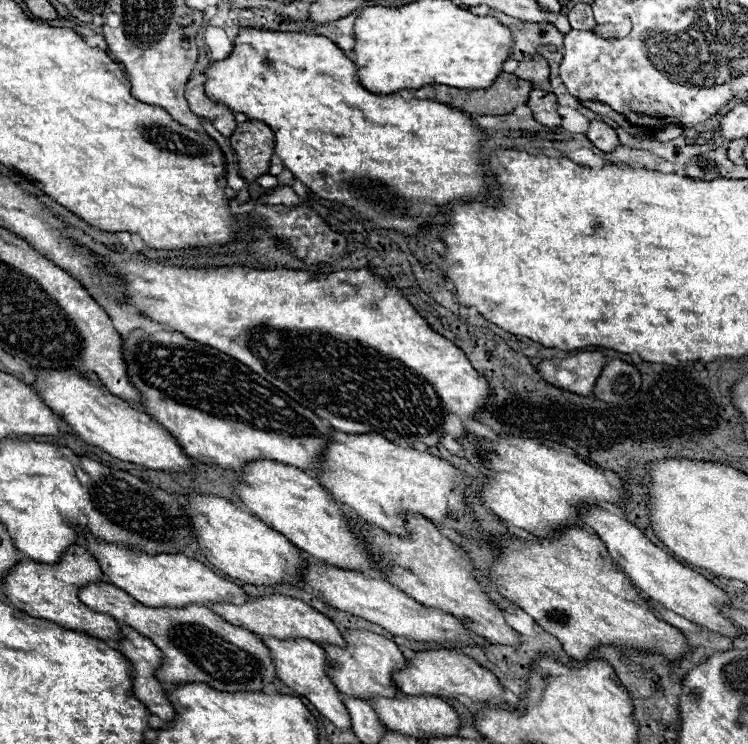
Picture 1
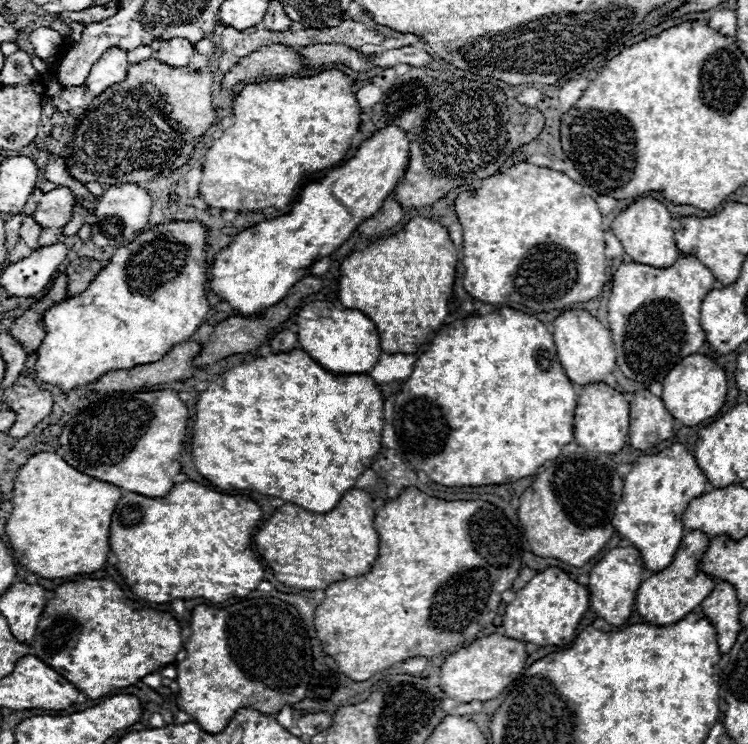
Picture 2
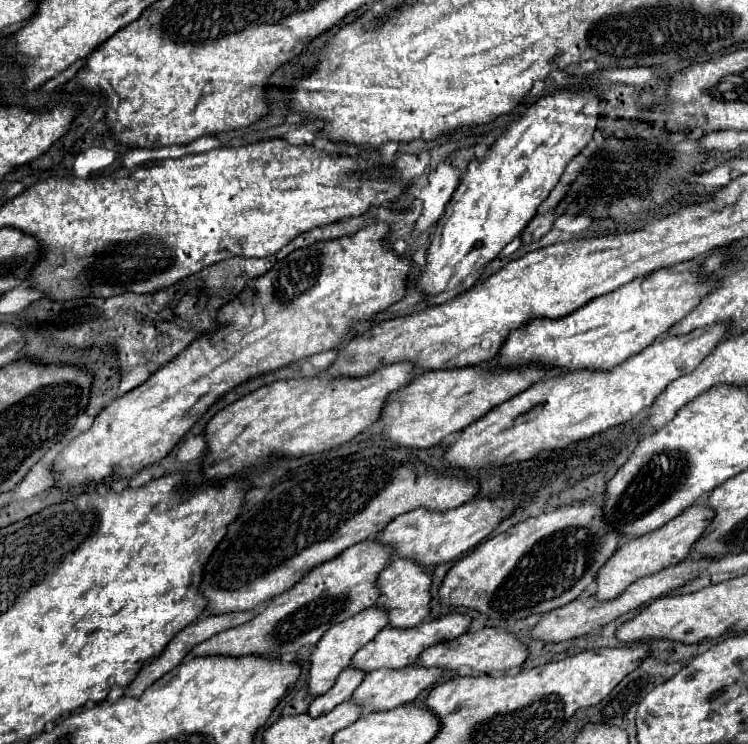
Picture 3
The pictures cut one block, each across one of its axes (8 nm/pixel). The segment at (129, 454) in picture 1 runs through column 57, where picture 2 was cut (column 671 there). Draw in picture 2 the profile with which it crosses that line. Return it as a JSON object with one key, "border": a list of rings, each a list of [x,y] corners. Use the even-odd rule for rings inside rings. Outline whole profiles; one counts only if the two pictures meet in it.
{"border":[[[694,354],[686,356],[680,364],[676,364],[668,372],[668,376],[664,378],[664,392],[660,398],[666,410],[676,418],[680,426],[696,426],[702,420],[718,414],[726,400],[726,392],[728,392],[726,372],[712,358],[704,354]]]}

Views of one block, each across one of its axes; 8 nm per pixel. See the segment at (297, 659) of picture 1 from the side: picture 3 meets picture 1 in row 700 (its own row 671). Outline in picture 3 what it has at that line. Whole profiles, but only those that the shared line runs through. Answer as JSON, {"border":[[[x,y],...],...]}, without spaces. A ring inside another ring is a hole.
{"border":[[[372,606],[372,608],[366,608],[362,610],[360,614],[332,626],[332,630],[328,630],[328,634],[324,634],[324,638],[320,638],[318,646],[314,648],[312,652],[312,658],[310,658],[310,680],[308,680],[308,688],[310,688],[310,694],[314,696],[320,696],[324,692],[328,692],[338,674],[350,666],[352,662],[352,656],[364,646],[368,644],[384,626],[388,624],[388,612],[382,610],[380,606]]]}

